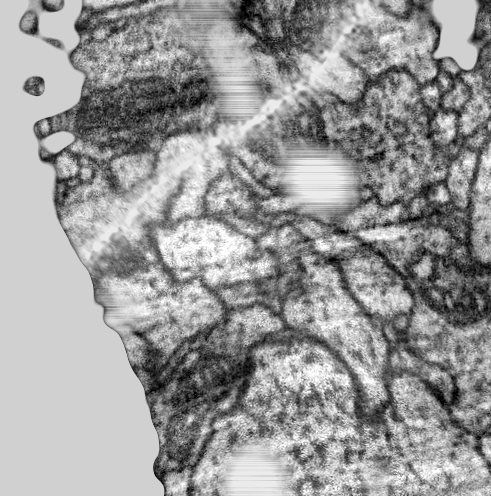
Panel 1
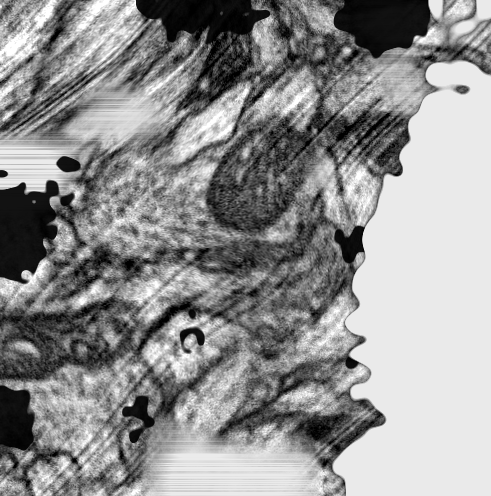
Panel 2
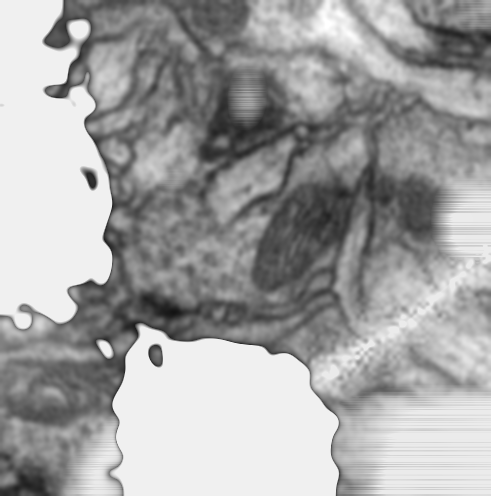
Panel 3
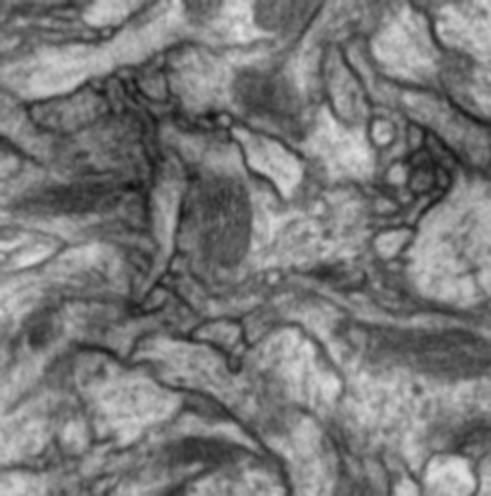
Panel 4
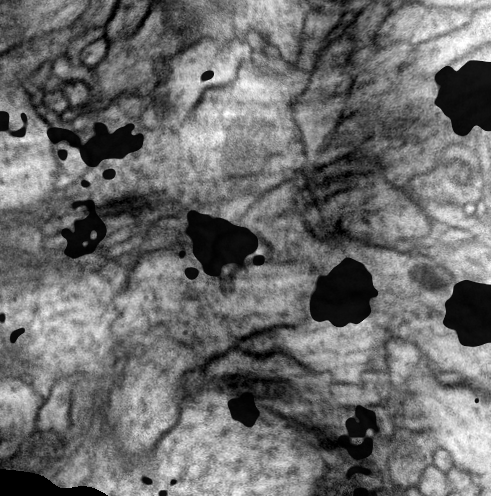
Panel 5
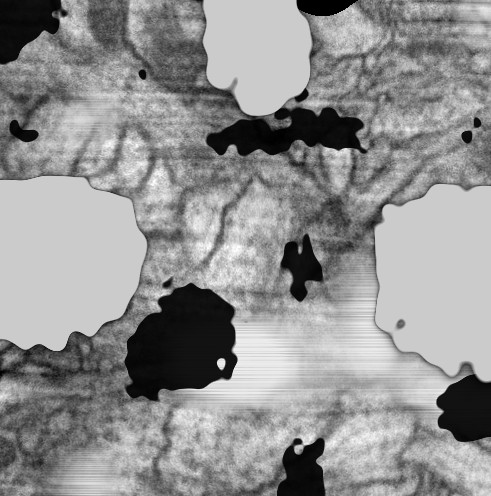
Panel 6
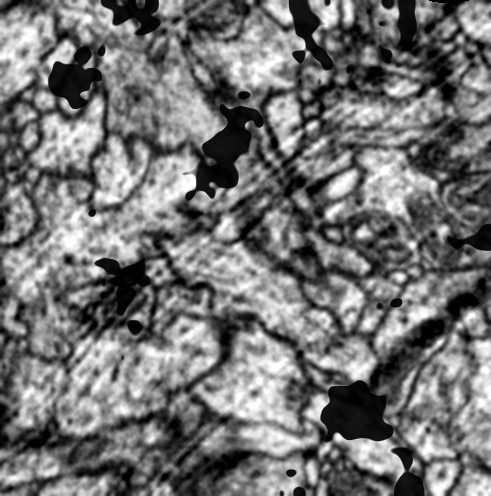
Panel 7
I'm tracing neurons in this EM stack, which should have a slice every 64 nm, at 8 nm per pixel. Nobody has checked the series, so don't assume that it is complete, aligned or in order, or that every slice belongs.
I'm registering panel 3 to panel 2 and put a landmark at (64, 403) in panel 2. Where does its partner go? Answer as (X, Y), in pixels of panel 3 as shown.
(80, 451)

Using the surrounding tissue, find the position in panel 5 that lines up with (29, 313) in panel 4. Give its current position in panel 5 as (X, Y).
(445, 269)

